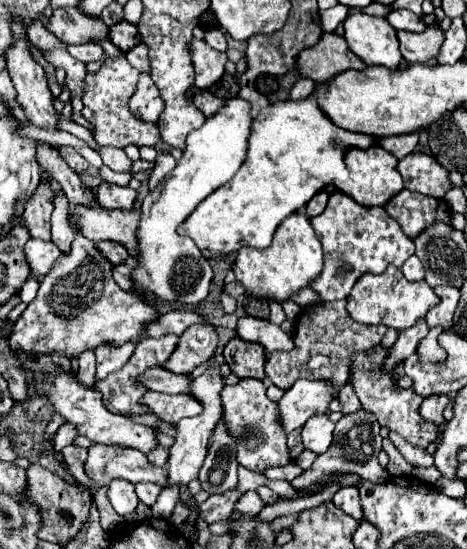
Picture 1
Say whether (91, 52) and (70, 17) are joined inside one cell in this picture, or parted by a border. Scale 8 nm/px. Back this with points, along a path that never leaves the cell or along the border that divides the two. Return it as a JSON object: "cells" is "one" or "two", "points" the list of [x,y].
{"cells":"two","points":[[67,46],[75,44],[88,44],[92,41],[94,43],[98,43]]}

